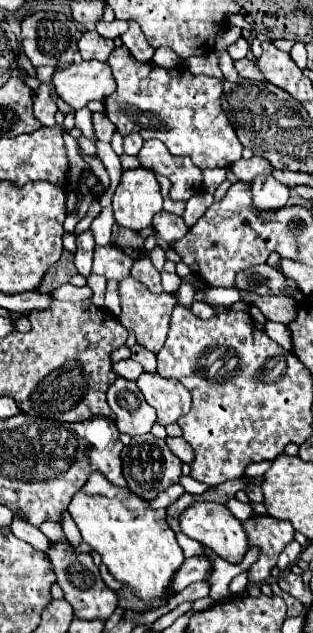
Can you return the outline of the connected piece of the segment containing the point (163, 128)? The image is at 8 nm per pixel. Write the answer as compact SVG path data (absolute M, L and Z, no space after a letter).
M124 46L112 50L108 64L118 88L106 98L106 116L120 136L138 132L144 140L158 138L170 154L190 156L200 170L230 166L242 158L242 144L220 108L220 80L194 76L186 68L164 70L152 62L134 62Z

